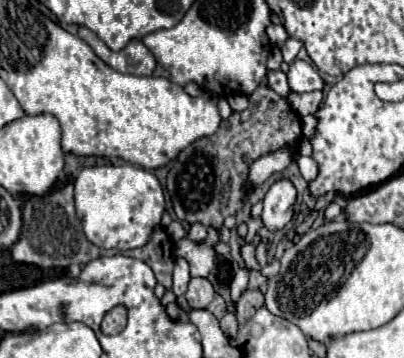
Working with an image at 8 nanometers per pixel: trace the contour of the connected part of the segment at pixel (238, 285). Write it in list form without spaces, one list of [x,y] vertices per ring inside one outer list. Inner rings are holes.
[[[237,270],[231,276],[231,298],[237,302],[237,298],[241,296],[241,292],[247,288],[247,270]]]

